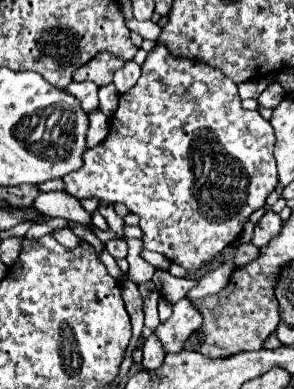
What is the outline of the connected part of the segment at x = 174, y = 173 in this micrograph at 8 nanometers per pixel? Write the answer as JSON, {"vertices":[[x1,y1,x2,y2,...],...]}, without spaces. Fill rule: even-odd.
{"vertices":[[158,44,156,50,150,52,146,62,142,64,142,76,138,78,136,86,120,96,120,104,110,120,110,132,108,132,106,140,100,142,98,146,94,146,92,150,84,152,84,168,64,176,64,184,66,184,66,192,78,200,98,196,100,200,108,200,108,202,124,202,130,212,140,216,138,226,142,228,142,244,146,250,160,252,172,264,178,264,186,270,200,270,202,266,212,264,212,260,216,256,220,256,222,250,240,236,242,226,248,222,250,214,254,210,262,208,268,194,278,186,278,174,276,174,276,162,274,162,274,132,272,132,270,122,266,122,258,110,250,112,250,110,242,108,236,84,232,80,228,80,226,76,222,76,222,72,218,72,216,68,210,68,204,62,176,58,168,52,168,48]]}

